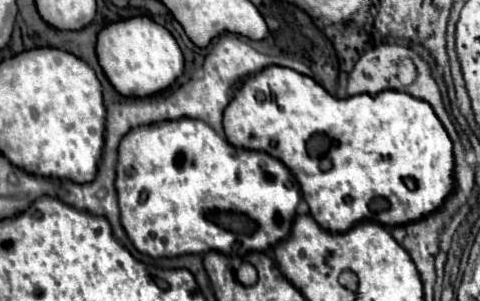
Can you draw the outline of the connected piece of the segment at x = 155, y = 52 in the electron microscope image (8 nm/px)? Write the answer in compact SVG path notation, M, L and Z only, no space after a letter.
M131 17L103 27L97 35L97 57L111 85L125 97L149 97L167 89L183 73L183 53L173 35L151 17Z

